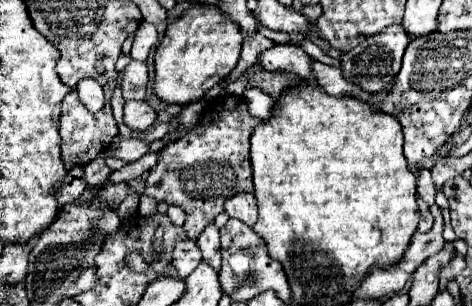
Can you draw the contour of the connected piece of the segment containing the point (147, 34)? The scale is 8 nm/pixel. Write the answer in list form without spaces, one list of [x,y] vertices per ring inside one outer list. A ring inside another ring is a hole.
[[[142,22],[140,28],[134,34],[134,44],[132,44],[132,54],[130,56],[134,60],[146,60],[150,50],[156,46],[156,42],[158,42],[156,26],[148,24],[148,22]]]

